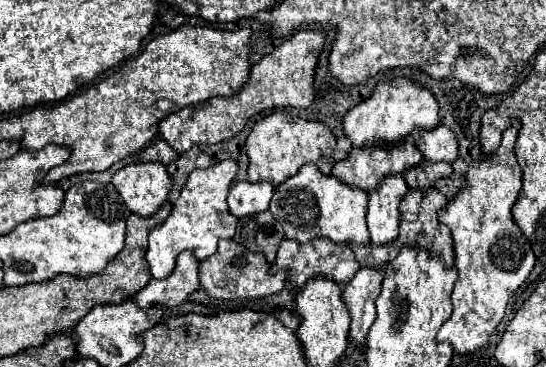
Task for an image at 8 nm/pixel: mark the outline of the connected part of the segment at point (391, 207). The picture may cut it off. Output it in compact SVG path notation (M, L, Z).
M387 175L379 189L369 193L367 227L373 245L385 245L399 235L399 203L407 189L403 175Z

